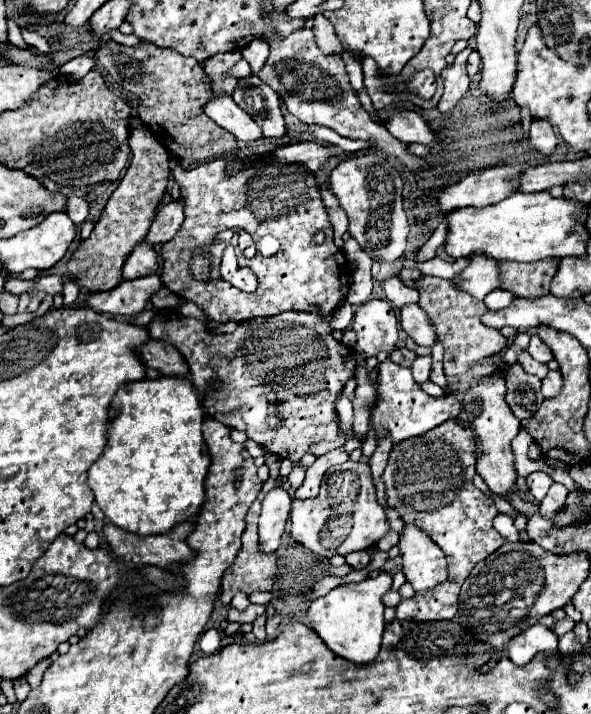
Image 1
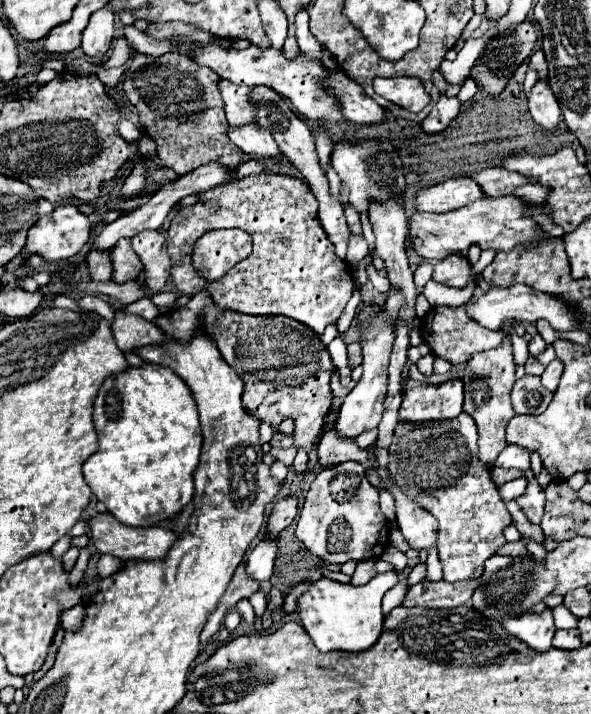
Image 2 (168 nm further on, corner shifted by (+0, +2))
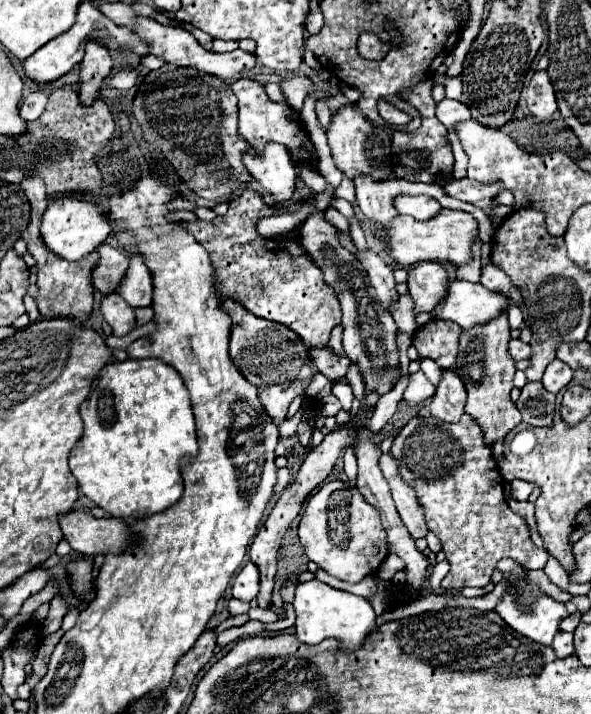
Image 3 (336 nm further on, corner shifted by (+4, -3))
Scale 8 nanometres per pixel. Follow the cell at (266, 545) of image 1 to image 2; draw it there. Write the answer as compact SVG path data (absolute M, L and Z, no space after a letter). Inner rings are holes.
M264 537L252 551L250 557L246 559L246 571L252 579L266 581L272 575L274 559L276 559L276 549L278 549L278 539Z

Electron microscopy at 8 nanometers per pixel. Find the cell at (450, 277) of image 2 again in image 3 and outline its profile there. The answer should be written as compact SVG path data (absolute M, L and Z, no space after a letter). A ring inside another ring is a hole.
M420 262L408 272L408 294L414 300L414 314L432 312L448 290L448 272L440 262Z

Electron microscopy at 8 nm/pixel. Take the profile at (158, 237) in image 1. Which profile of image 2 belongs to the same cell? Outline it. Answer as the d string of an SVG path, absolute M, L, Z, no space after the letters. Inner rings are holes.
M168 221L160 229L148 229L132 237L132 249L144 263L144 283L152 293L160 293L170 275L170 257L166 253Z

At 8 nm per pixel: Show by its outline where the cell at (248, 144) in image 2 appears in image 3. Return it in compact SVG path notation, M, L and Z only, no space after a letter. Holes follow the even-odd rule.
M270 142L260 156L252 156L248 152L244 156L244 164L248 172L262 184L262 188L274 196L278 206L294 196L296 168L282 144Z

